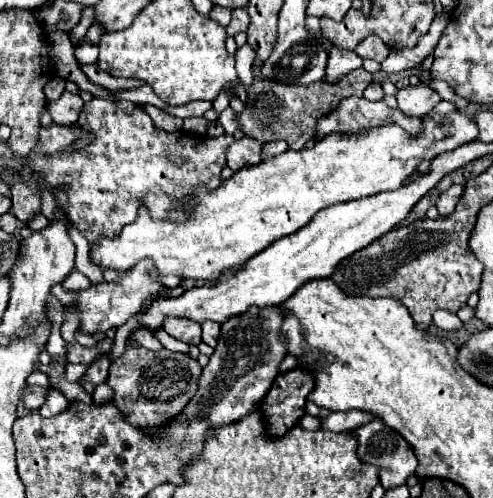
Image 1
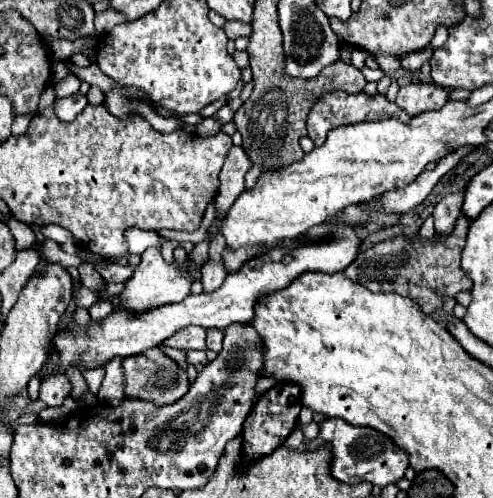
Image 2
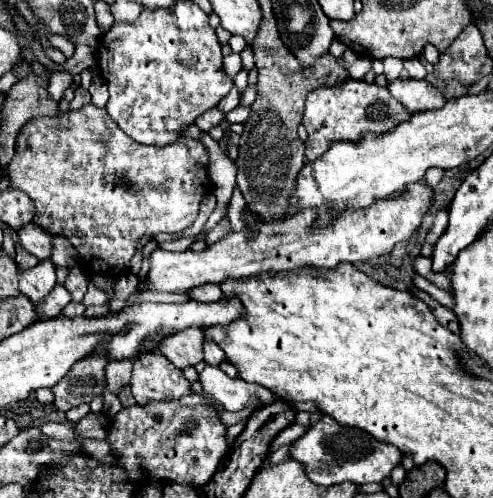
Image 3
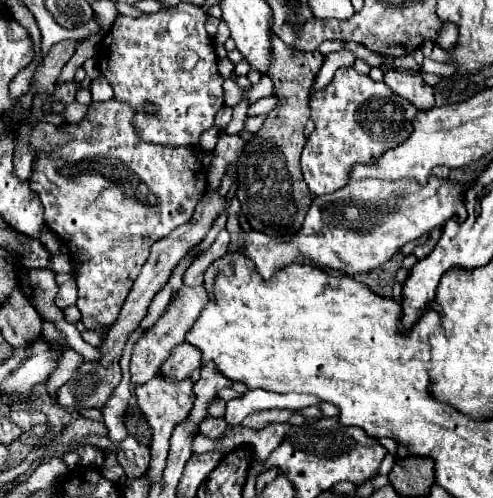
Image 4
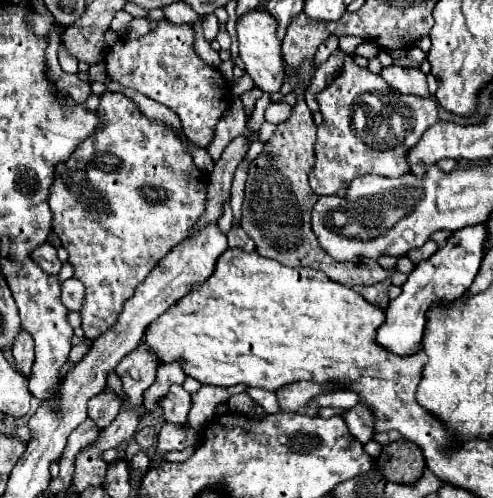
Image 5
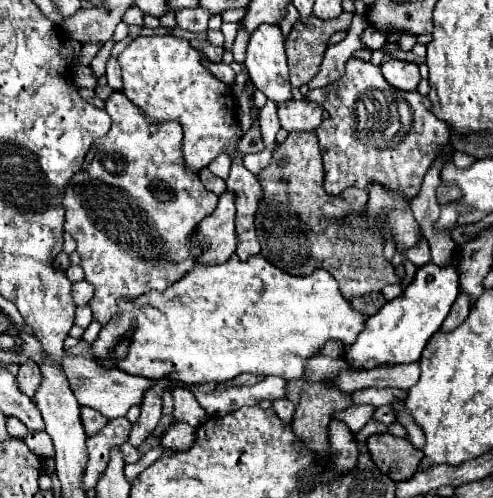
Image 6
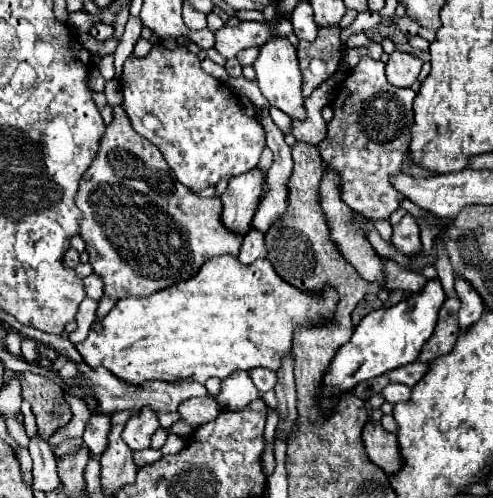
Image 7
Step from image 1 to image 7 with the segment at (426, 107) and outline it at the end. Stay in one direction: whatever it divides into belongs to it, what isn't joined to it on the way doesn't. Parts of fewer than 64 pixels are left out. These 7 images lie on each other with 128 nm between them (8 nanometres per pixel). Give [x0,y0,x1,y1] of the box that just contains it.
[386,50,422,88]

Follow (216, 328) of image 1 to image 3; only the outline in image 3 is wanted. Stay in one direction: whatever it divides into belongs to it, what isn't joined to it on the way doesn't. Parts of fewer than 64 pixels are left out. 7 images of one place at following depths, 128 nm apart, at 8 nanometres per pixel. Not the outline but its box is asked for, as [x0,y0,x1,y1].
[204,340,224,366]

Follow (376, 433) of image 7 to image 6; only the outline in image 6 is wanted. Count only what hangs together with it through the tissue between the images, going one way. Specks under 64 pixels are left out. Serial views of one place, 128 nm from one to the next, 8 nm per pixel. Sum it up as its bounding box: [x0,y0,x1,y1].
[366,434,422,482]

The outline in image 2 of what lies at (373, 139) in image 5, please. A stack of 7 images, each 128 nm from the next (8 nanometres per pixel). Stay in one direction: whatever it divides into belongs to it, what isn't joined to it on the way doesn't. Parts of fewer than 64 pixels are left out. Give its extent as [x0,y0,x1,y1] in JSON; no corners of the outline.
[308,92,410,146]

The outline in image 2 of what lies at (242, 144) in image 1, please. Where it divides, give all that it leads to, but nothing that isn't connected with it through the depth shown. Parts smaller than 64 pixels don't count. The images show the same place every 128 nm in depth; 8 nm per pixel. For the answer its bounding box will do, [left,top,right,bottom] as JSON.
[216,146,252,214]

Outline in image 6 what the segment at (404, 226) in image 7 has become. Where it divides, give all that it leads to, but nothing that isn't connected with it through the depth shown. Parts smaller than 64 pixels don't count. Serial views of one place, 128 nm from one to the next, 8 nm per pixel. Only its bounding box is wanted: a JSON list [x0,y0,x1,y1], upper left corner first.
[406,238,430,266]

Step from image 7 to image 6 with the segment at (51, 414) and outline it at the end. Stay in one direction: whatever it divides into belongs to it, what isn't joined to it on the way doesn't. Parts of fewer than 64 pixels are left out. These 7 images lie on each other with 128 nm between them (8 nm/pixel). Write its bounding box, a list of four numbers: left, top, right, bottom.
[18,360,40,398]

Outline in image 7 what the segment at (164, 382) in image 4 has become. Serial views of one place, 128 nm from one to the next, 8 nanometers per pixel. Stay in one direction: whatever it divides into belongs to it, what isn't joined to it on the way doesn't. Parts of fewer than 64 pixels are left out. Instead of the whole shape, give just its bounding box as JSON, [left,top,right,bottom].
[178,396,220,428]

